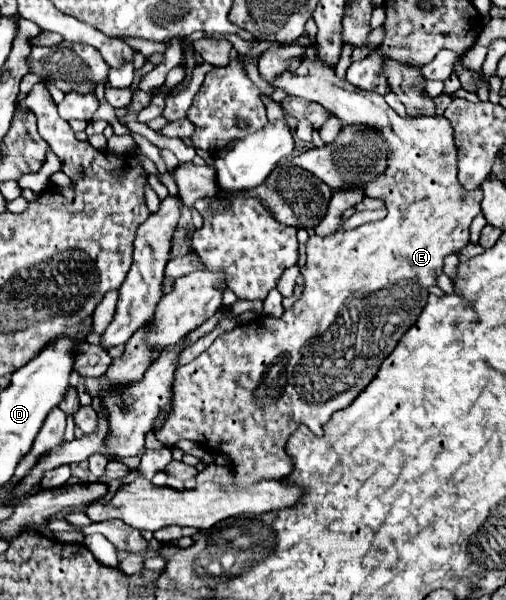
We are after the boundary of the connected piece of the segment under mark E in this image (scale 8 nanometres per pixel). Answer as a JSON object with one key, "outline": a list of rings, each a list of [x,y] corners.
{"outline":[[[301,62],[299,68],[291,74],[291,78],[289,78],[289,72],[285,72],[279,80],[273,82],[273,86],[283,88],[287,94],[319,102],[323,108],[327,108],[337,118],[341,118],[343,124],[365,124],[365,126],[381,132],[381,136],[391,146],[389,164],[387,164],[387,170],[385,170],[383,176],[377,176],[373,182],[369,182],[365,194],[367,196],[377,196],[377,198],[387,198],[387,216],[383,220],[379,220],[379,222],[369,222],[369,224],[363,224],[363,226],[359,226],[355,230],[347,230],[347,232],[337,230],[331,236],[317,236],[317,234],[313,234],[309,238],[309,242],[307,242],[307,262],[305,262],[305,266],[301,270],[296,265],[286,269],[276,286],[283,297],[291,296],[296,284],[295,279],[301,272],[301,276],[305,278],[301,298],[289,310],[285,310],[281,318],[255,318],[249,324],[239,324],[235,330],[227,332],[227,336],[219,336],[193,362],[181,366],[177,370],[175,386],[173,386],[175,388],[175,396],[173,396],[173,402],[171,402],[171,412],[163,420],[163,426],[159,430],[155,430],[157,440],[163,446],[175,446],[179,440],[187,438],[187,440],[193,440],[197,444],[203,444],[207,450],[229,454],[231,460],[233,460],[233,470],[235,470],[239,486],[251,486],[259,478],[287,478],[289,472],[293,470],[293,462],[291,462],[291,458],[289,458],[289,454],[285,450],[285,444],[287,444],[287,438],[299,428],[299,424],[305,424],[315,436],[321,436],[321,428],[331,418],[331,414],[337,412],[337,410],[341,410],[341,408],[345,408],[345,406],[349,406],[359,396],[359,392],[373,380],[373,376],[377,374],[381,362],[393,352],[395,344],[401,340],[401,336],[407,332],[407,328],[411,328],[411,324],[415,324],[415,320],[419,318],[419,312],[423,312],[423,304],[427,304],[427,296],[429,296],[429,290],[425,290],[425,288],[437,286],[437,276],[443,272],[443,260],[445,260],[445,256],[453,254],[453,252],[457,252],[457,250],[461,250],[461,248],[465,248],[469,244],[469,226],[471,226],[473,218],[481,212],[479,200],[483,198],[481,188],[465,190],[463,184],[459,184],[459,178],[457,178],[457,160],[459,160],[459,156],[457,156],[455,134],[451,132],[451,124],[447,124],[445,116],[429,116],[429,118],[403,120],[403,118],[399,118],[387,106],[387,102],[383,100],[383,96],[375,96],[375,92],[363,92],[363,90],[347,84],[347,80],[337,78],[337,74],[333,72],[333,68],[327,68],[327,64],[323,64],[323,62]]]}

